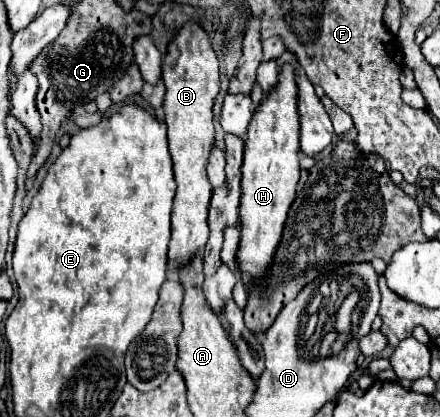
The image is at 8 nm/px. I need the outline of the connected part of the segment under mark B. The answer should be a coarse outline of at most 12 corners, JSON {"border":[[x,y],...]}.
{"border":[[185,22],[163,60],[169,266],[207,242],[219,60]]}

